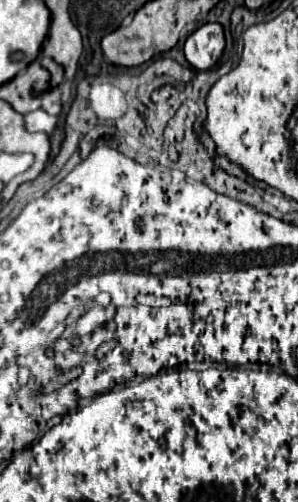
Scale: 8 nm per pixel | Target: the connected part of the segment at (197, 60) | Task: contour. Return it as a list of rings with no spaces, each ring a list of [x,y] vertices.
[[[206,23],[186,39],[184,55],[194,69],[206,71],[216,65],[224,47],[226,47],[224,27],[220,23]]]

